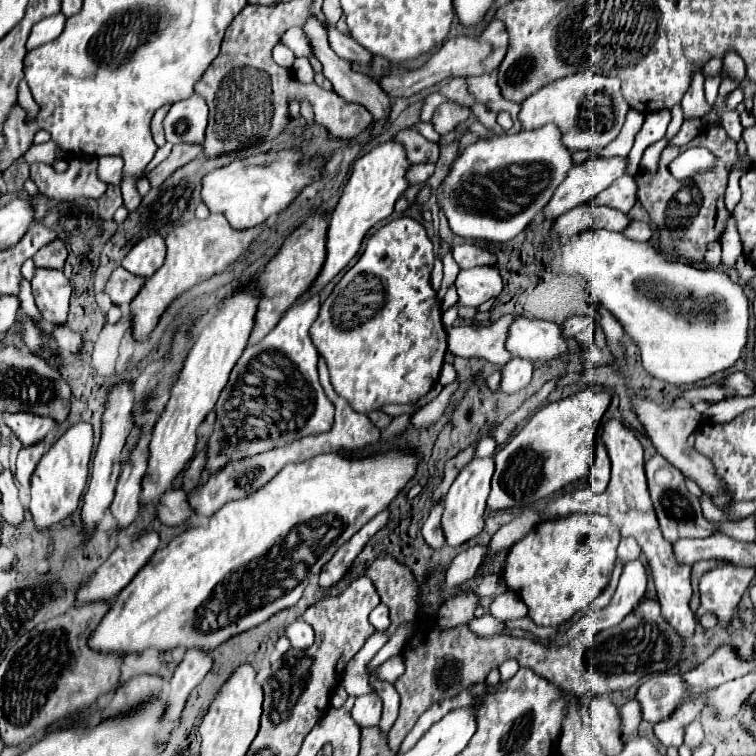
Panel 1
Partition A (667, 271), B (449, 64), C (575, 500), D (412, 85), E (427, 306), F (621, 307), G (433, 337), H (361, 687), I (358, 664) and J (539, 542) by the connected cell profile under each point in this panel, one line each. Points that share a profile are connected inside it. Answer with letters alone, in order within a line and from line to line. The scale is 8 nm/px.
A F
B D
C
E G
H I
J

